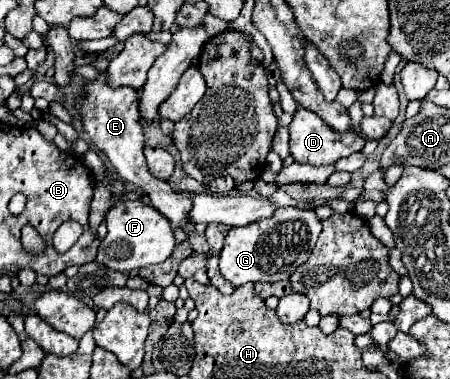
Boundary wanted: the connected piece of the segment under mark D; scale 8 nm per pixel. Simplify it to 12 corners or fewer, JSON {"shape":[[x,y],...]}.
{"shape":[[298,106],[290,124],[294,162],[334,164],[364,148]]}

